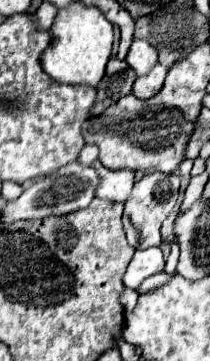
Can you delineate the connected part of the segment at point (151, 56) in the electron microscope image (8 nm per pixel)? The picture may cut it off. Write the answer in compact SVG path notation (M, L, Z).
M133 41L127 53L127 63L137 75L147 75L157 65L157 51L147 41Z

